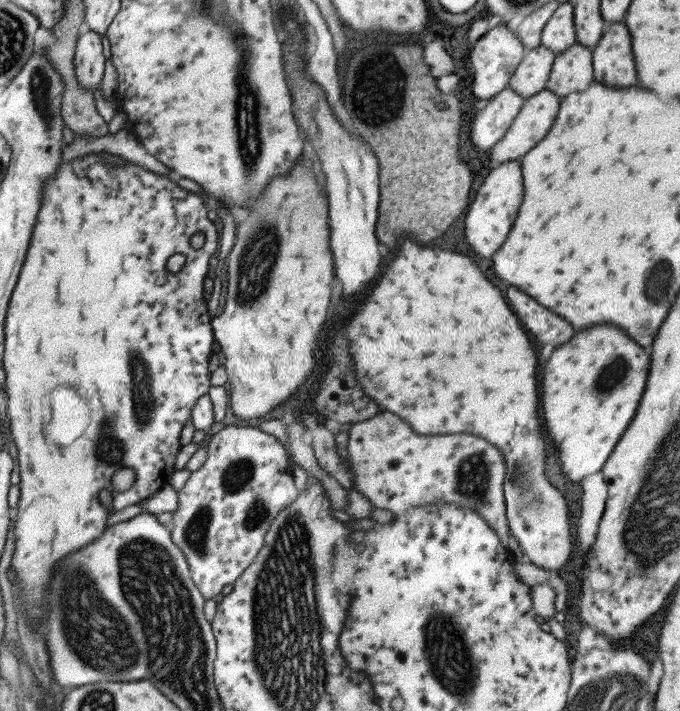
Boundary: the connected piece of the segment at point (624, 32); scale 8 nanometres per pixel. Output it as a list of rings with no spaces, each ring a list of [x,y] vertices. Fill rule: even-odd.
[[[622,20],[608,24],[591,49],[593,81],[609,87],[635,84],[631,37]]]

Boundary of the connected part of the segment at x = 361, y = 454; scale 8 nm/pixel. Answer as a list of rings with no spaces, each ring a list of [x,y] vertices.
[[[383,410],[367,420],[353,423],[349,430],[347,442],[347,461],[354,475],[355,490],[366,497],[371,506],[387,510],[395,515],[407,515],[411,510],[424,505],[454,505],[463,511],[475,512],[489,524],[497,534],[503,549],[507,550],[507,521],[502,482],[505,464],[501,452],[469,433],[444,435],[417,434],[407,421]]]

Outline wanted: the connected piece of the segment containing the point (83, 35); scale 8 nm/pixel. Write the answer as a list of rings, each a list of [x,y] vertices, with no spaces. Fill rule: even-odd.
[[[84,27],[76,38],[72,66],[77,84],[87,92],[95,92],[104,72],[101,38]]]

